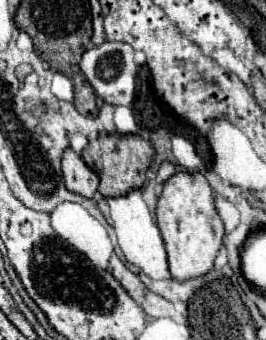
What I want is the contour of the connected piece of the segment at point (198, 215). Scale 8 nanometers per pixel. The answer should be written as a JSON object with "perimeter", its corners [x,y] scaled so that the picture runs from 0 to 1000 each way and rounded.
{"perimeter":[[[662,506],[617,535],[617,559],[586,606],[586,647],[632,735],[647,818],[714,824],[797,794],[805,759],[835,724],[842,659],[812,624],[797,553],[752,506]]]}

